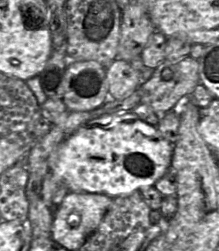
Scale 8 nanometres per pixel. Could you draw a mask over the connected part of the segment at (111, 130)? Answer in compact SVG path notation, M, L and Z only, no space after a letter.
M133 111L104 114L80 126L63 142L50 177L69 191L101 193L114 199L154 186L170 169L172 155L173 144Z

